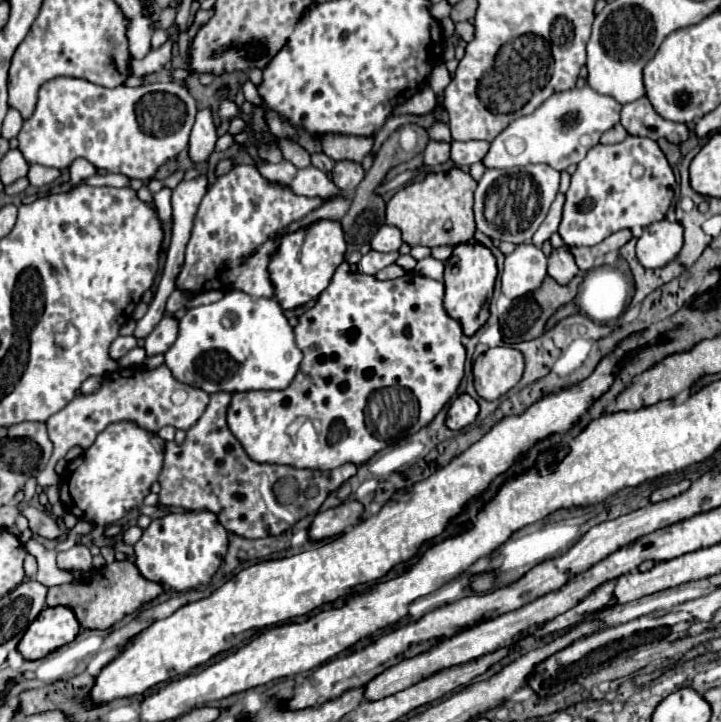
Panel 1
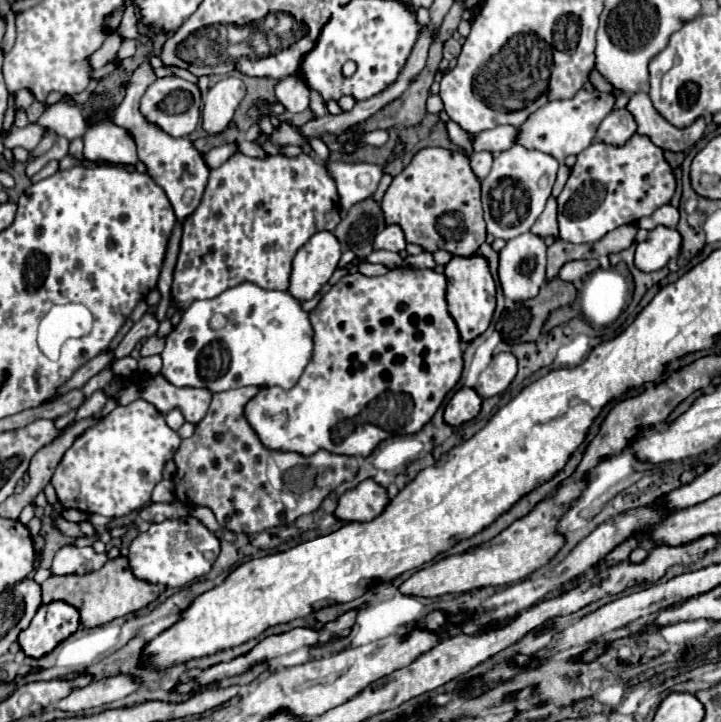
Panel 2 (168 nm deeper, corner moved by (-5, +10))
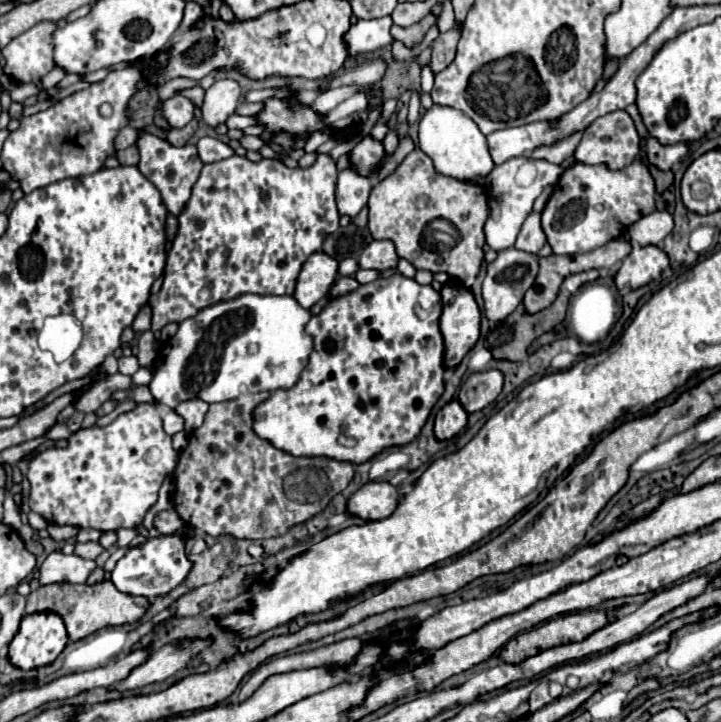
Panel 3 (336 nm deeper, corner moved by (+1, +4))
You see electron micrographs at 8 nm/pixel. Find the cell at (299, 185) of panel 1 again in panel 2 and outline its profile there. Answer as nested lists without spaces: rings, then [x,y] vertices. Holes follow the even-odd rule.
[[[398,142],[383,166],[353,164],[353,162],[321,162],[337,184],[337,190],[341,194],[341,206],[347,210],[351,204],[357,204],[359,200],[371,196],[377,190],[377,184],[383,176],[381,170],[399,156],[403,148],[404,145]]]

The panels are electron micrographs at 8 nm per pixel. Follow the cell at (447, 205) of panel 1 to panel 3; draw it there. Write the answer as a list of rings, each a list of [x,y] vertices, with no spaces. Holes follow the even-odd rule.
[[[415,148],[393,174],[373,186],[367,208],[371,236],[391,240],[399,258],[409,260],[417,270],[445,272],[461,282],[479,274],[485,246],[483,226],[489,216],[489,196],[483,184],[437,174],[429,156]]]

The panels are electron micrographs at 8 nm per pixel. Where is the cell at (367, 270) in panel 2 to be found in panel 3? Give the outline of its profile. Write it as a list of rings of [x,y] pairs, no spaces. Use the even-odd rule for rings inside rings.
[[[341,276],[341,278],[337,278],[337,282],[333,284],[329,298],[339,298],[339,296],[345,296],[345,294],[353,292],[357,286],[359,286],[359,284],[357,284],[357,280],[355,280],[355,278],[351,278],[351,276]]]

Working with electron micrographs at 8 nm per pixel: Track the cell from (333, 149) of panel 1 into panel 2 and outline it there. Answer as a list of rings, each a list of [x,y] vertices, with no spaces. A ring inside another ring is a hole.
[[[311,92],[311,106],[309,106],[309,108],[313,110],[315,116],[327,116],[327,114],[329,114],[325,102],[321,100],[321,96],[319,96],[317,92]]]

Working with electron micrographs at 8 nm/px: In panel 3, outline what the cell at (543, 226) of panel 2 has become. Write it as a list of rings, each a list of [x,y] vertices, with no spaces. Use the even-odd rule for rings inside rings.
[[[531,212],[523,226],[521,226],[521,232],[517,236],[517,242],[515,242],[515,248],[517,250],[523,250],[523,252],[529,252],[529,254],[537,254],[543,244],[547,242],[543,230],[541,230],[541,214],[539,212]]]

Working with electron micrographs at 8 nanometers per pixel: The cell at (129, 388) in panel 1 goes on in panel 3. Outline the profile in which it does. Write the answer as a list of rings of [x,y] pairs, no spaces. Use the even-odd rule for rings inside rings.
[[[195,398],[195,400],[189,400],[189,402],[181,402],[181,406],[177,406],[175,412],[185,418],[185,430],[193,432],[195,428],[199,428],[203,424],[207,408],[209,408],[207,402],[201,402],[201,400]]]

